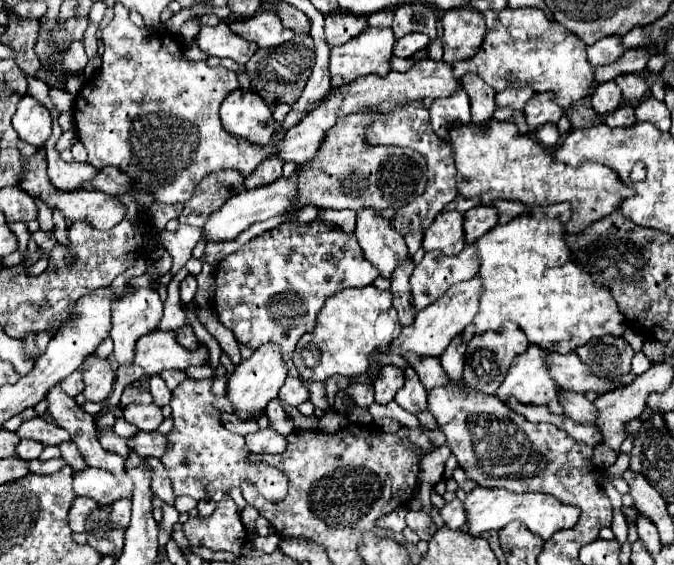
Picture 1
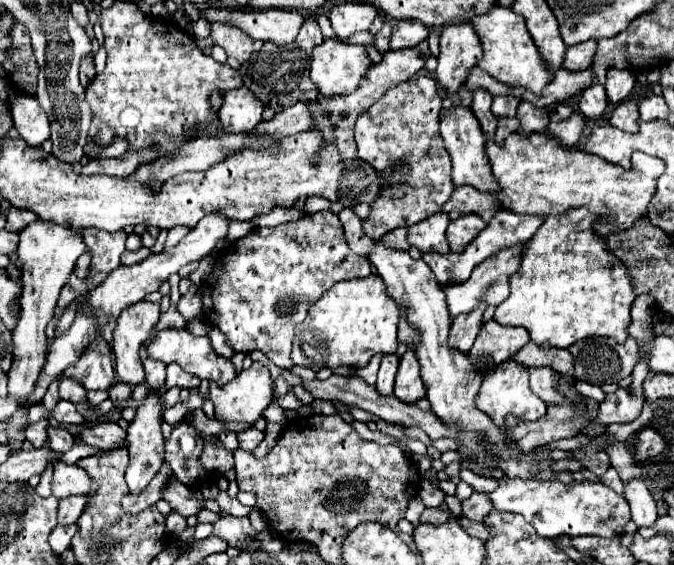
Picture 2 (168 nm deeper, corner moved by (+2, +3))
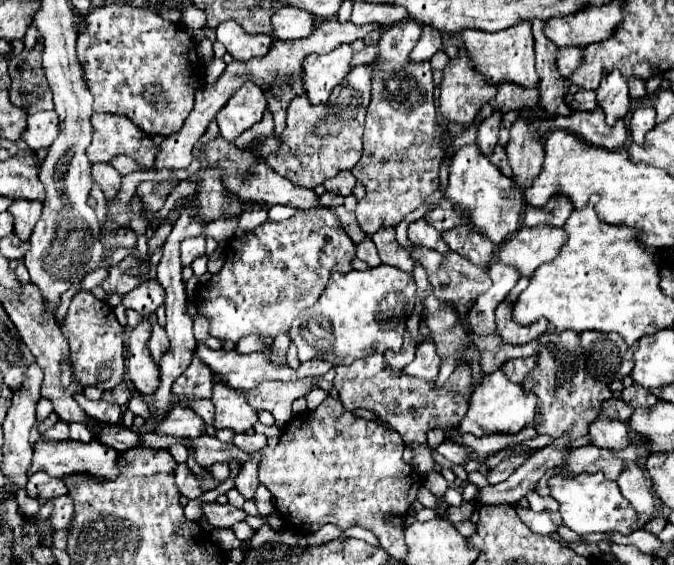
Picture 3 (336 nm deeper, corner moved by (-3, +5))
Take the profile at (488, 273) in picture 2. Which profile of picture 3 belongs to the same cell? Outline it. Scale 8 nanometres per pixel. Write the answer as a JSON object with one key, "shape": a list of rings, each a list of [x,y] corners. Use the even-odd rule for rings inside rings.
{"shape":[[[524,226],[500,244],[494,260],[514,266],[520,276],[530,276],[542,262],[548,262],[554,254],[558,254],[562,242],[566,242],[566,232],[562,228]]]}

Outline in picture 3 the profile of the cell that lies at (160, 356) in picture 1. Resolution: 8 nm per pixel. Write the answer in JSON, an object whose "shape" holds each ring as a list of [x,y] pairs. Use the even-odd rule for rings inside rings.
{"shape":[[[198,342],[196,346],[196,352],[194,352],[196,358],[200,358],[206,366],[210,366],[210,370],[220,376],[220,380],[230,386],[230,388],[240,388],[240,390],[252,390],[256,388],[260,382],[266,382],[266,380],[290,380],[290,378],[302,378],[302,376],[324,376],[332,364],[330,362],[324,362],[324,360],[310,360],[310,362],[304,362],[300,364],[298,370],[290,370],[288,366],[274,366],[270,364],[268,356],[262,354],[262,352],[252,352],[252,354],[236,354],[234,350],[232,352],[224,352],[224,350],[212,350],[208,348],[204,342]]]}

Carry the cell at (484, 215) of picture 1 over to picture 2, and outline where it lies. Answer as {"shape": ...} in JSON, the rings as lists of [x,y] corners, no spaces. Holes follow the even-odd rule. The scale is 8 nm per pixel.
{"shape":[[[465,214],[457,220],[451,220],[447,226],[447,242],[451,246],[451,252],[463,252],[465,244],[469,244],[469,240],[475,240],[485,226],[487,224],[477,214]]]}

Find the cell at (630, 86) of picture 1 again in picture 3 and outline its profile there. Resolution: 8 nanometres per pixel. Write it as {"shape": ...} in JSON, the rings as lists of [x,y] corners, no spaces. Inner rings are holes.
{"shape":[[[612,70],[606,78],[602,78],[596,94],[600,108],[606,114],[606,124],[614,124],[628,112],[630,106],[628,80],[620,74],[620,70]]]}

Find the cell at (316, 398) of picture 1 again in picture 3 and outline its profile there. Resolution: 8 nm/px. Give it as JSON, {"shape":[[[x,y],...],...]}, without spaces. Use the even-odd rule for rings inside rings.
{"shape":[[[328,208],[300,210],[284,222],[264,222],[254,230],[236,232],[226,248],[228,252],[224,252],[222,270],[200,286],[196,294],[196,306],[210,318],[210,334],[218,340],[230,342],[238,342],[250,334],[264,338],[288,334],[300,310],[314,306],[314,302],[320,298],[322,290],[330,282],[330,274],[350,272],[352,260],[356,258],[354,242],[342,228],[340,218]]]}

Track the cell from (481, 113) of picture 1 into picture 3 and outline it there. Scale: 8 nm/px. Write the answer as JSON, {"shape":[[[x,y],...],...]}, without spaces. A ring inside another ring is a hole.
{"shape":[[[494,110],[492,116],[488,116],[480,128],[478,128],[478,146],[484,154],[492,154],[496,142],[498,142],[498,126],[500,126],[500,118],[502,114],[498,110]]]}

